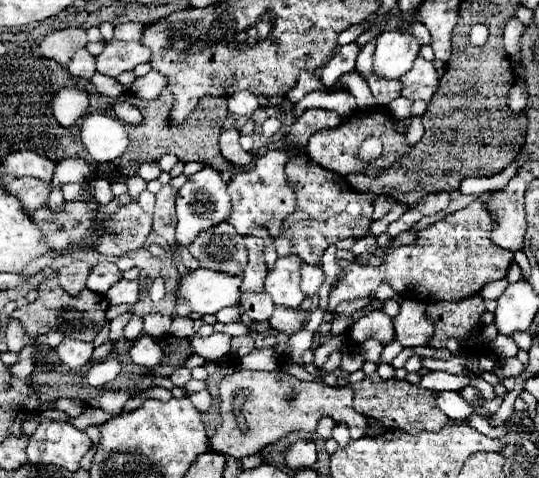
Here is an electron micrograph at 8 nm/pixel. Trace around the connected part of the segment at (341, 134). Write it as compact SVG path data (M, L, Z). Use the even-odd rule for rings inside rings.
M357 112L357 114L353 114L351 118L343 120L343 124L341 124L339 128L333 128L333 130L319 130L319 132L315 132L315 134L309 138L307 154L309 154L309 158L311 158L313 162L317 162L319 166L323 166L323 168L327 168L327 170L335 170L335 172L337 172L337 174L341 174L341 176L363 172L367 166L381 166L381 168L391 166L391 164L393 164L395 160L399 160L405 152L409 152L409 150L411 150L409 146L405 146L405 134L397 134L397 132L395 132L395 128L393 128L393 124L395 124L395 118L393 118L389 112ZM369 136L375 136L375 138L379 138L379 140L383 142L385 154L383 154L379 160L375 160L373 164L367 164L367 166L365 166L365 164L357 158L357 150L359 150L361 142L363 142L363 140L367 140Z

